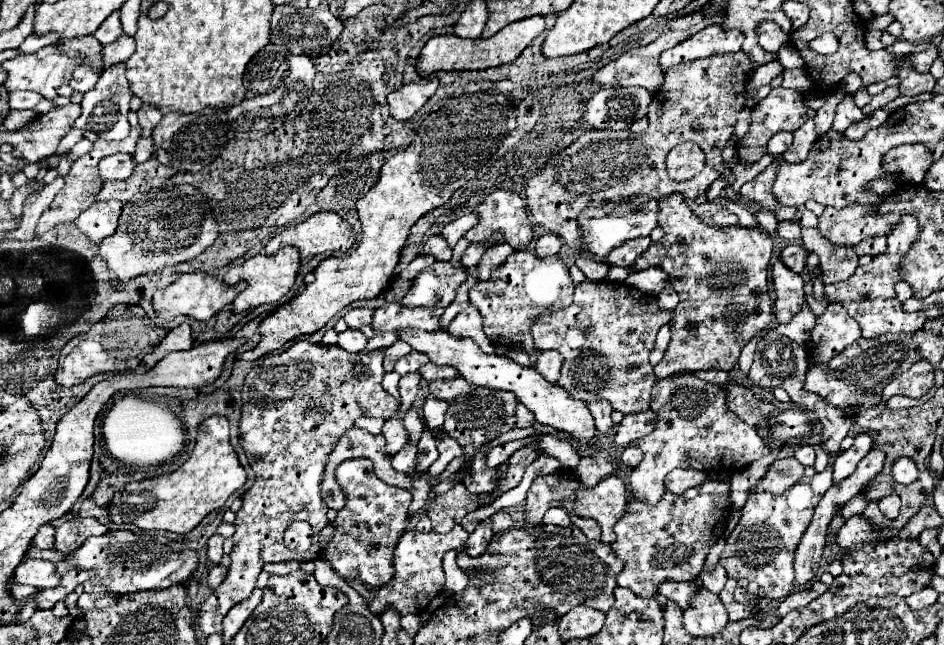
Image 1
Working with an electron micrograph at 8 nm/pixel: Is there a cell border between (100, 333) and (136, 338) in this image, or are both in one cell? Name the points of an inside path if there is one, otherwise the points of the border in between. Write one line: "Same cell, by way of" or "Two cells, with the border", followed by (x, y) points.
Same cell, by way of (119, 325)

